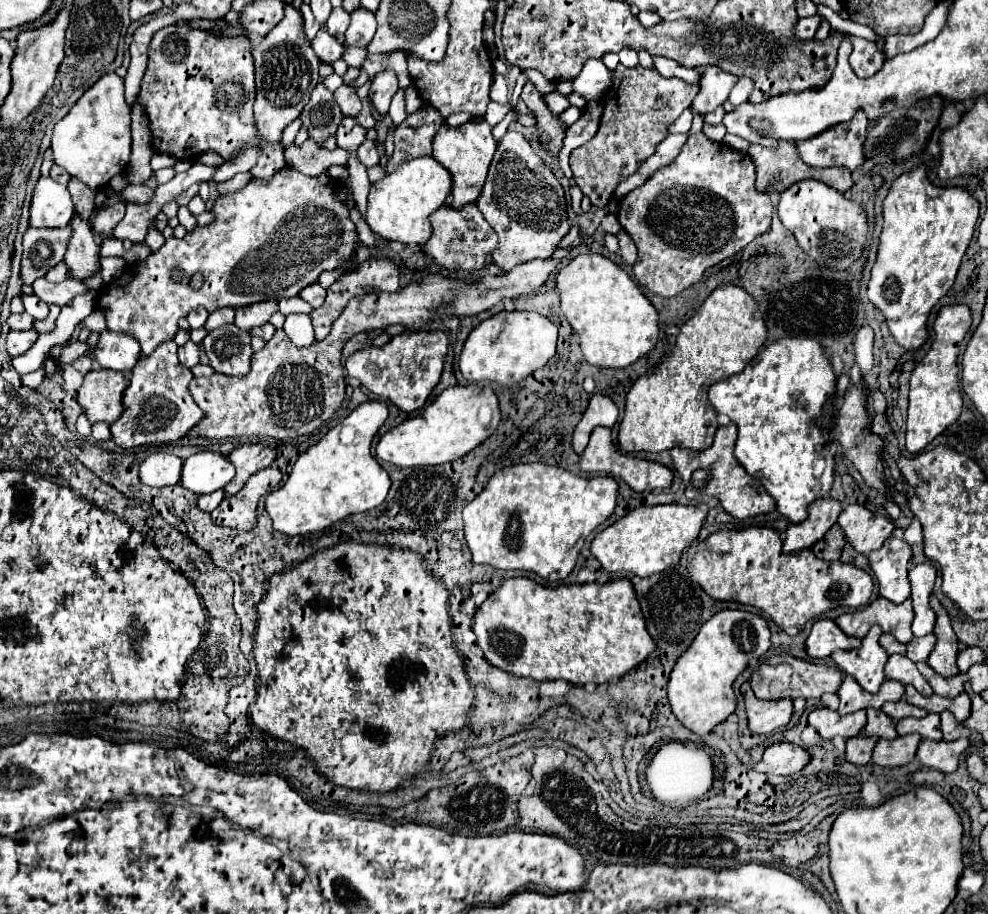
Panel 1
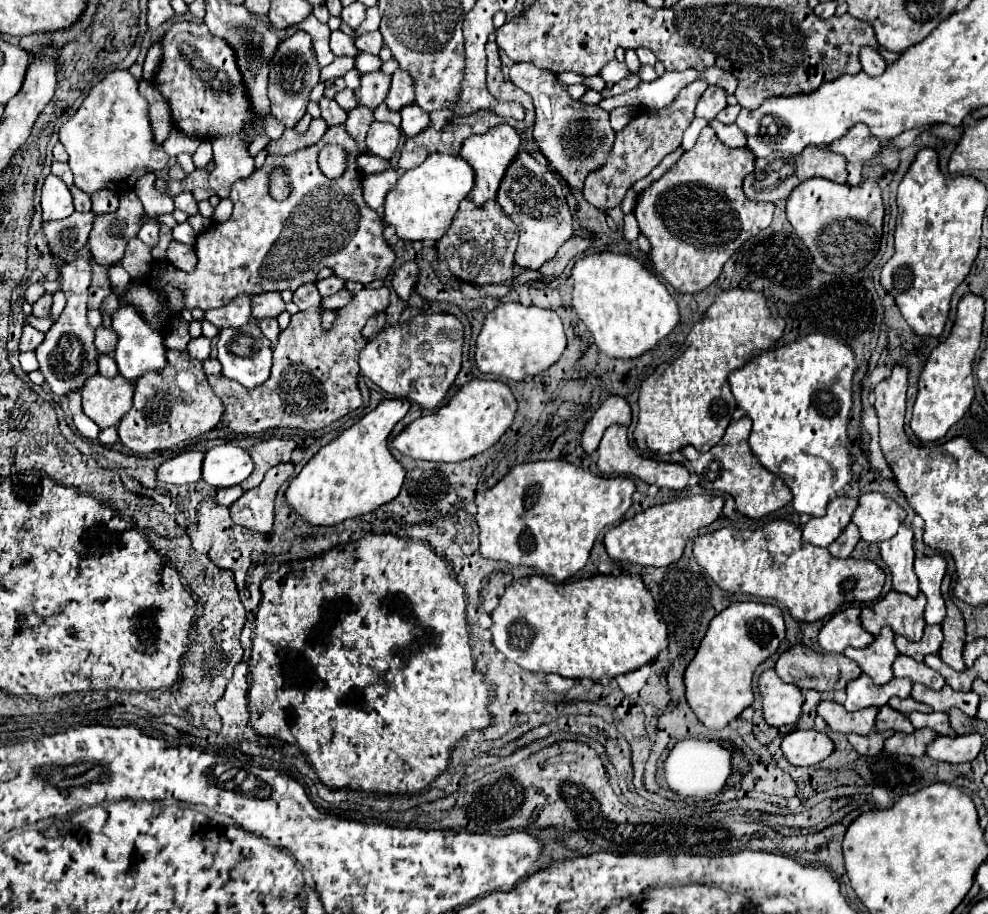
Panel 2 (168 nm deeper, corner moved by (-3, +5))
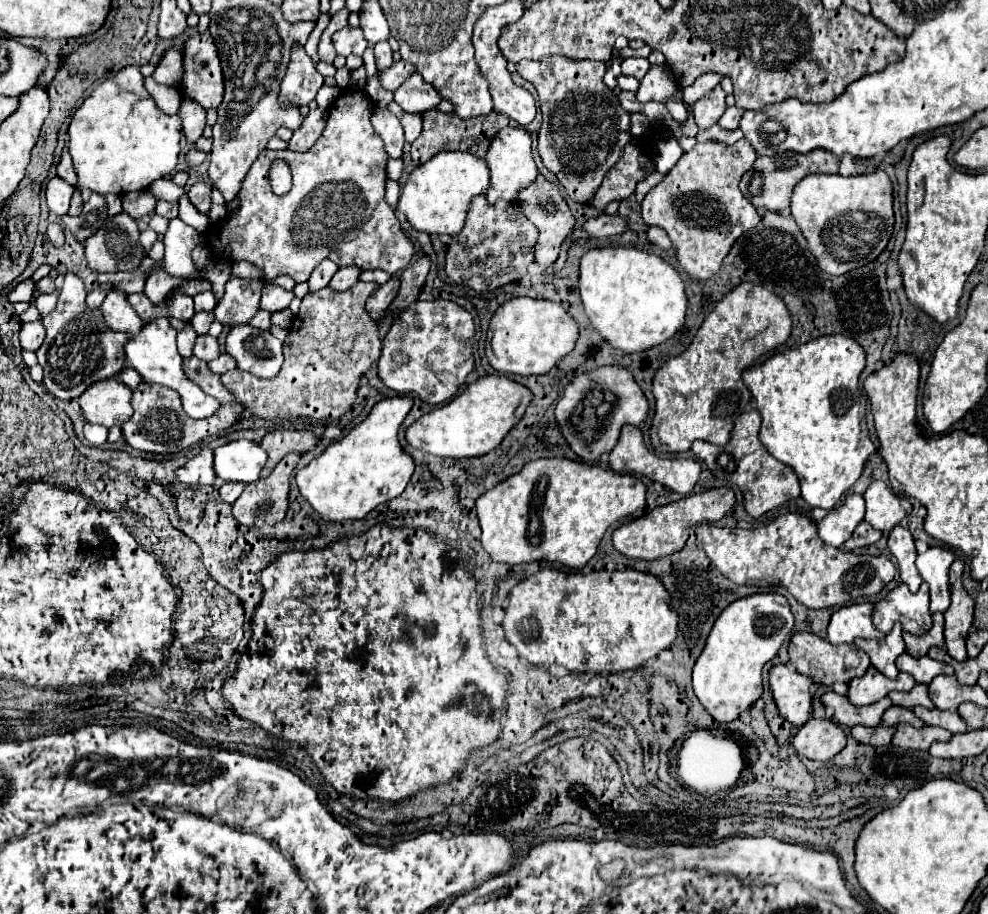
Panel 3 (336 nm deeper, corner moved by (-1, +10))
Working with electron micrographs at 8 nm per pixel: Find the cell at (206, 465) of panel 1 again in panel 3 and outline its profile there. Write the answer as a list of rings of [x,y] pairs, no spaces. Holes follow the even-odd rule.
[[[248,440],[228,442],[214,450],[214,472],[230,482],[254,482],[266,462],[266,452]]]

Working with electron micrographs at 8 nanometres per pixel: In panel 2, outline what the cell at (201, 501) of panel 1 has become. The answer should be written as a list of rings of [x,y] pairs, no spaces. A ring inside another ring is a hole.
[[[238,485],[238,487],[226,487],[226,489],[218,489],[218,495],[216,495],[216,501],[218,505],[226,505],[230,507],[236,499],[240,499],[244,493],[244,489]]]

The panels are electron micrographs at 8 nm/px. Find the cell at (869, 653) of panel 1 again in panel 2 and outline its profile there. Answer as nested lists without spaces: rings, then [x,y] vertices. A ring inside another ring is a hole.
[[[884,627],[882,633],[874,639],[872,645],[864,649],[852,649],[848,647],[844,651],[846,657],[856,661],[860,669],[872,677],[876,685],[888,683],[892,675],[892,663],[898,657],[898,649],[894,645],[894,631],[890,627]]]

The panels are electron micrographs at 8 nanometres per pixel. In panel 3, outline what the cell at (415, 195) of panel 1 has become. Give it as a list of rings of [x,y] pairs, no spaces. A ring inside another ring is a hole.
[[[438,152],[422,166],[416,166],[402,188],[398,200],[398,212],[406,214],[414,230],[434,234],[454,234],[460,232],[466,216],[470,198],[482,194],[488,188],[488,168],[482,158],[470,156],[466,152]]]

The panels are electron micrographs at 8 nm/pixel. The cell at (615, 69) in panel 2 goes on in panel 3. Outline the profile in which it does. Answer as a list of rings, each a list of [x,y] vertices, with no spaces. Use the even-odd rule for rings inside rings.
[[[624,58],[620,66],[622,66],[624,76],[634,76],[634,78],[642,80],[646,70],[650,68],[650,62],[646,58]]]

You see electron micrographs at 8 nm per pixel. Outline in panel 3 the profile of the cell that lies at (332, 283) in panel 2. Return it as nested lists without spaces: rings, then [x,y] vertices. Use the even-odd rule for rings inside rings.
[[[346,266],[346,268],[340,268],[334,276],[332,276],[332,280],[330,280],[330,284],[328,284],[328,288],[330,290],[334,290],[334,292],[342,292],[342,290],[348,290],[348,288],[352,288],[356,282],[358,282],[358,268],[352,268],[352,266]]]

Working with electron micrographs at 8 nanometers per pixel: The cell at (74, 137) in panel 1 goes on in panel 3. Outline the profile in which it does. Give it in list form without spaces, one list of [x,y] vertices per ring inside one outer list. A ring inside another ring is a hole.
[[[126,66],[116,76],[104,80],[94,88],[94,92],[82,102],[82,106],[74,112],[70,128],[68,128],[68,152],[74,162],[74,170],[78,174],[78,188],[88,188],[98,194],[128,194],[134,190],[146,190],[150,182],[156,178],[168,176],[178,162],[180,154],[180,118],[166,116],[152,96],[146,92],[142,84],[142,74],[138,66]]]

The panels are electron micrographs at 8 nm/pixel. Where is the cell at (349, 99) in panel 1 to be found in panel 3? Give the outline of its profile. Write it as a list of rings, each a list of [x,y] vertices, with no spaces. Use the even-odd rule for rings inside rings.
[[[400,60],[400,62],[392,64],[390,68],[378,72],[378,80],[384,90],[394,90],[406,80],[406,76],[410,76],[410,72],[416,72],[416,68],[412,64],[406,64]]]

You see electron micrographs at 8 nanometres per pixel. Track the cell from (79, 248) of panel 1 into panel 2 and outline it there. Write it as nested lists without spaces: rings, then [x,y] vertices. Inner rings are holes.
[[[90,255],[78,257],[60,269],[62,273],[60,283],[66,295],[66,307],[58,317],[58,321],[46,333],[42,345],[36,349],[40,371],[50,391],[56,395],[68,395],[72,391],[80,391],[88,381],[88,377],[98,373],[98,349],[94,345],[94,329],[88,325],[88,319],[86,319],[86,297],[88,297],[88,287],[92,279],[90,261],[92,261]]]

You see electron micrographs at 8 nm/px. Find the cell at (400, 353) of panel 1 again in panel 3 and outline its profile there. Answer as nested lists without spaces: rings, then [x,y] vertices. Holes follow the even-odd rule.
[[[412,302],[400,312],[398,322],[392,324],[382,342],[378,376],[390,390],[398,394],[418,396],[426,404],[442,404],[458,392],[474,368],[472,338],[474,320],[456,302]]]

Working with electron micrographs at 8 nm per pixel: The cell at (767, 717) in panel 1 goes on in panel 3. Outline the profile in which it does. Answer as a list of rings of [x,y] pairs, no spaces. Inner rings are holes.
[[[778,664],[770,668],[770,690],[778,708],[778,714],[794,726],[802,726],[810,718],[812,680],[798,674],[790,664]]]

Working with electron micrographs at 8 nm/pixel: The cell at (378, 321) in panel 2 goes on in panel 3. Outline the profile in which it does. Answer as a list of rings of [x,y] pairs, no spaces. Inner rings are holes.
[[[390,278],[386,284],[382,284],[382,286],[368,298],[368,302],[366,302],[366,312],[368,312],[368,316],[370,316],[372,320],[380,320],[380,318],[386,314],[388,306],[392,304],[392,300],[394,300],[394,296],[396,296],[396,292],[398,292],[398,286],[400,286],[400,280],[398,280],[398,278]]]

